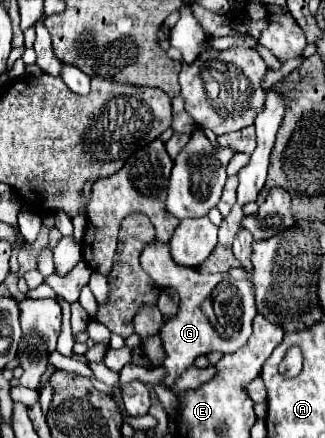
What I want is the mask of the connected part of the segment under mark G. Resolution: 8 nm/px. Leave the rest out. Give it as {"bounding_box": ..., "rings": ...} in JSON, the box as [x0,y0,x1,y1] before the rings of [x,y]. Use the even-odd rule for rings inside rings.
{"bounding_box":[140,241,256,387],"rings":[[[152,241],[150,245],[144,247],[140,255],[140,265],[154,279],[156,285],[174,287],[180,293],[178,313],[172,319],[168,319],[160,329],[160,337],[166,351],[166,359],[162,363],[162,367],[166,369],[162,383],[166,387],[172,387],[176,379],[194,365],[196,357],[208,355],[212,351],[234,353],[246,345],[252,333],[252,319],[256,317],[256,297],[250,279],[236,281],[228,273],[212,275],[212,273],[200,273],[194,267],[178,267],[170,259],[168,245],[162,245],[158,241]],[[208,297],[212,299],[214,319],[208,319],[206,313],[202,311],[202,303]]]}

